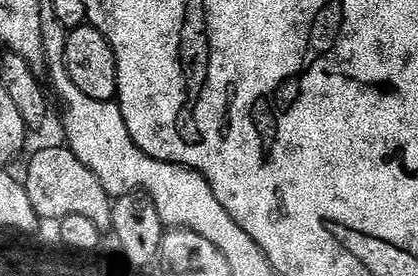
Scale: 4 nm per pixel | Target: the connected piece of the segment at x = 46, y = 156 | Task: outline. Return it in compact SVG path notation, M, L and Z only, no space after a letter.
M60 144L37 151L27 162L25 185L29 192L29 204L33 204L39 219L47 221L48 218L51 224L55 224L65 216L85 216L91 223L97 224L99 230L110 231L113 199L105 192L101 180L93 176L91 169L77 160L70 146Z

